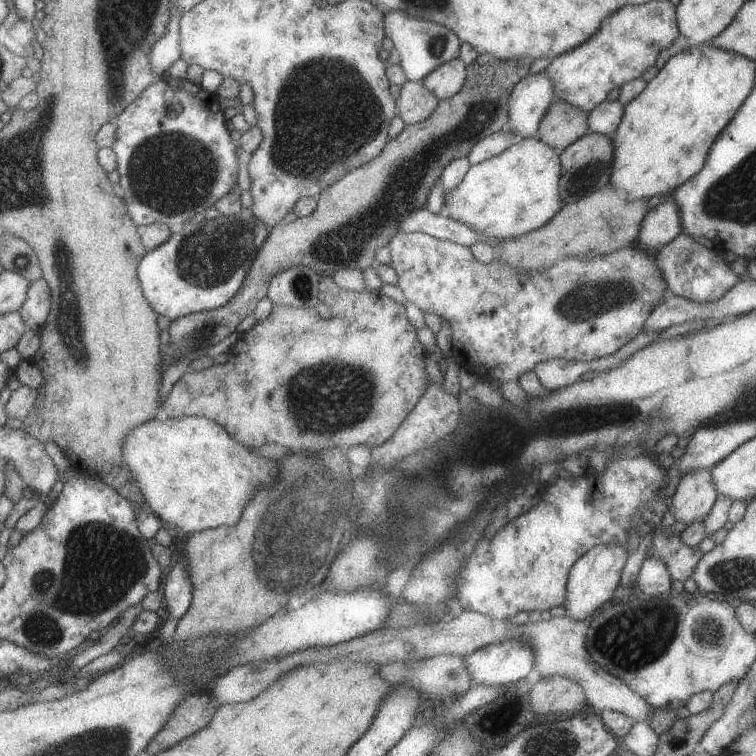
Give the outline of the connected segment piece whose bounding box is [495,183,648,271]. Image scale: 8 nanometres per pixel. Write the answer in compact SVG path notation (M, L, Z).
M608 183L566 205L549 225L523 237L504 240L504 244L495 249L496 256L510 266L539 271L552 268L569 256L586 259L625 248L638 238L641 222L648 210L647 201L645 198L628 200L622 189L615 189Z

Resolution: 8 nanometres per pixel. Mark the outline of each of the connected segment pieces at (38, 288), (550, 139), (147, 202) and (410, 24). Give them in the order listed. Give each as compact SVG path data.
M45 278L31 283L27 301L20 311L28 329L41 332L52 314L52 291Z
M555 100L541 122L537 137L561 152L589 134L587 117L587 113L566 101Z
M164 79L149 86L115 120L117 141L113 146L118 157L121 183L118 185L133 221L139 226L164 223L184 225L195 214L205 214L237 185L239 176L238 142L231 140L224 110L216 93L207 92L190 79Z
M400 9L385 12L386 36L392 40L400 56L400 66L410 81L423 81L437 68L460 59L463 42L456 31L440 23L408 15Z

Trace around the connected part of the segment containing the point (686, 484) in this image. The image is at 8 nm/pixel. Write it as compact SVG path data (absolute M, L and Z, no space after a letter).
M710 468L692 471L680 478L668 511L676 522L689 525L707 517L717 498L710 482Z

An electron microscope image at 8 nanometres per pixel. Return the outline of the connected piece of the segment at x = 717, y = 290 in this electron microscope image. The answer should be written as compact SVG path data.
M684 233L661 246L655 256L667 291L692 302L707 303L718 300L741 279L731 272L729 264L723 260L719 251L707 250Z

